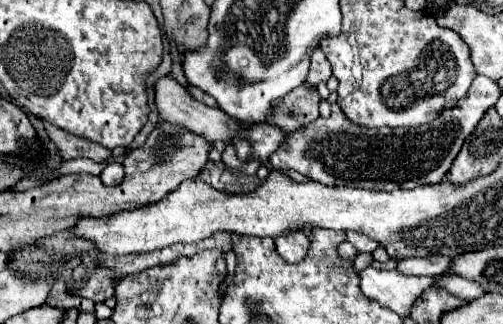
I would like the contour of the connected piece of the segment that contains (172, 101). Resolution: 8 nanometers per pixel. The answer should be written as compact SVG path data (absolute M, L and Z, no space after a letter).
M171 75L161 77L155 83L155 107L157 107L157 113L159 113L161 121L171 123L171 125L183 125L185 129L193 131L195 135L201 135L209 143L213 143L213 141L229 143L229 139L233 135L237 135L237 131L241 131L241 127L237 127L237 123L233 123L221 109L211 109L211 107L195 101L187 93L187 89L183 85L179 85Z

